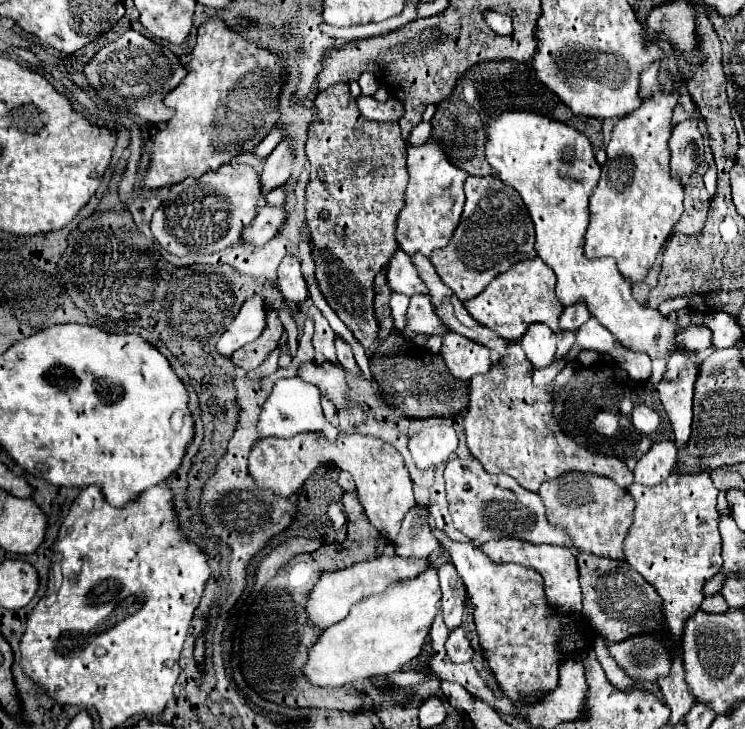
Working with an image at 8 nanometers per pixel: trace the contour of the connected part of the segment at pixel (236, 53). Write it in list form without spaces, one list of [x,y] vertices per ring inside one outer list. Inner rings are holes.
[[[208,19],[198,27],[196,47],[186,63],[186,71],[180,85],[164,97],[164,105],[174,109],[174,117],[158,127],[154,135],[142,189],[170,187],[186,177],[216,171],[232,157],[252,151],[276,125],[278,73],[282,71],[276,57],[248,43],[222,21]]]

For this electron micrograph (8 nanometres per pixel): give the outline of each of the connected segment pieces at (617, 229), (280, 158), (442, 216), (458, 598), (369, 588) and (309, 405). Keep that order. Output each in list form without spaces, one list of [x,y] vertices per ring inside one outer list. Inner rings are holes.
[[[658,65],[642,73],[640,95],[652,97],[618,121],[608,143],[608,161],[602,165],[602,177],[590,197],[592,221],[586,231],[584,255],[586,257],[614,257],[618,271],[630,283],[646,279],[656,261],[662,243],[672,233],[672,227],[682,215],[682,183],[670,179],[670,151],[668,137],[672,131],[670,117],[678,103],[678,87],[682,77],[676,75],[672,93],[662,93],[658,85]],[[604,195],[610,195],[608,201]]]
[[[282,141],[266,159],[264,169],[260,173],[260,183],[262,183],[262,195],[270,193],[276,187],[282,187],[286,179],[292,173],[292,159],[290,159],[290,149],[288,143]]]
[[[428,139],[424,145],[408,147],[408,187],[404,193],[404,205],[398,213],[396,241],[408,253],[420,251],[430,257],[434,249],[442,249],[448,245],[454,227],[460,221],[460,213],[464,207],[464,181],[468,177],[466,171],[456,169],[444,153],[442,139]]]
[[[452,563],[442,565],[438,569],[438,575],[440,575],[440,589],[442,589],[442,611],[446,611],[448,629],[454,631],[462,623],[466,587],[464,587],[464,581],[458,577]]]
[[[376,557],[372,561],[364,561],[364,563],[356,563],[352,567],[340,569],[340,571],[328,571],[322,573],[320,581],[314,585],[314,589],[308,595],[306,601],[306,617],[308,621],[324,631],[330,625],[334,625],[336,621],[340,621],[342,617],[348,615],[350,607],[374,593],[384,593],[390,585],[396,585],[400,581],[406,581],[410,577],[416,577],[420,571],[424,571],[428,567],[426,559],[404,559],[404,557]]]
[[[300,377],[294,379],[278,379],[268,395],[266,403],[262,405],[262,413],[258,419],[258,435],[262,437],[292,437],[300,431],[324,431],[326,439],[336,441],[338,427],[324,419],[320,407],[320,391],[316,385],[302,381]]]

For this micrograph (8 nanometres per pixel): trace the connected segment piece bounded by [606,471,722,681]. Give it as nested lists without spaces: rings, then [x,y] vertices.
[[[672,473],[668,479],[654,487],[646,485],[630,485],[630,495],[636,501],[634,507],[634,521],[628,529],[626,541],[624,541],[624,559],[626,563],[638,571],[650,585],[654,585],[656,593],[662,597],[662,629],[652,631],[652,633],[636,633],[634,637],[628,637],[626,641],[606,641],[608,653],[614,657],[620,669],[628,677],[634,677],[634,681],[658,681],[660,677],[670,675],[672,667],[672,653],[678,651],[680,641],[682,641],[682,627],[694,615],[694,611],[700,609],[700,603],[704,599],[702,587],[708,581],[708,577],[716,575],[722,565],[720,557],[720,533],[718,533],[718,509],[716,509],[716,495],[718,489],[712,485],[710,473],[698,473],[698,475],[682,475],[682,473]]]

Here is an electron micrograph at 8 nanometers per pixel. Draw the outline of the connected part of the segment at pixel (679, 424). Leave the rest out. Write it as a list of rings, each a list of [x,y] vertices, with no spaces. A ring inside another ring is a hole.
[[[674,355],[668,359],[664,377],[658,385],[660,401],[672,421],[676,449],[686,449],[686,441],[692,433],[692,395],[698,375],[698,359]]]

